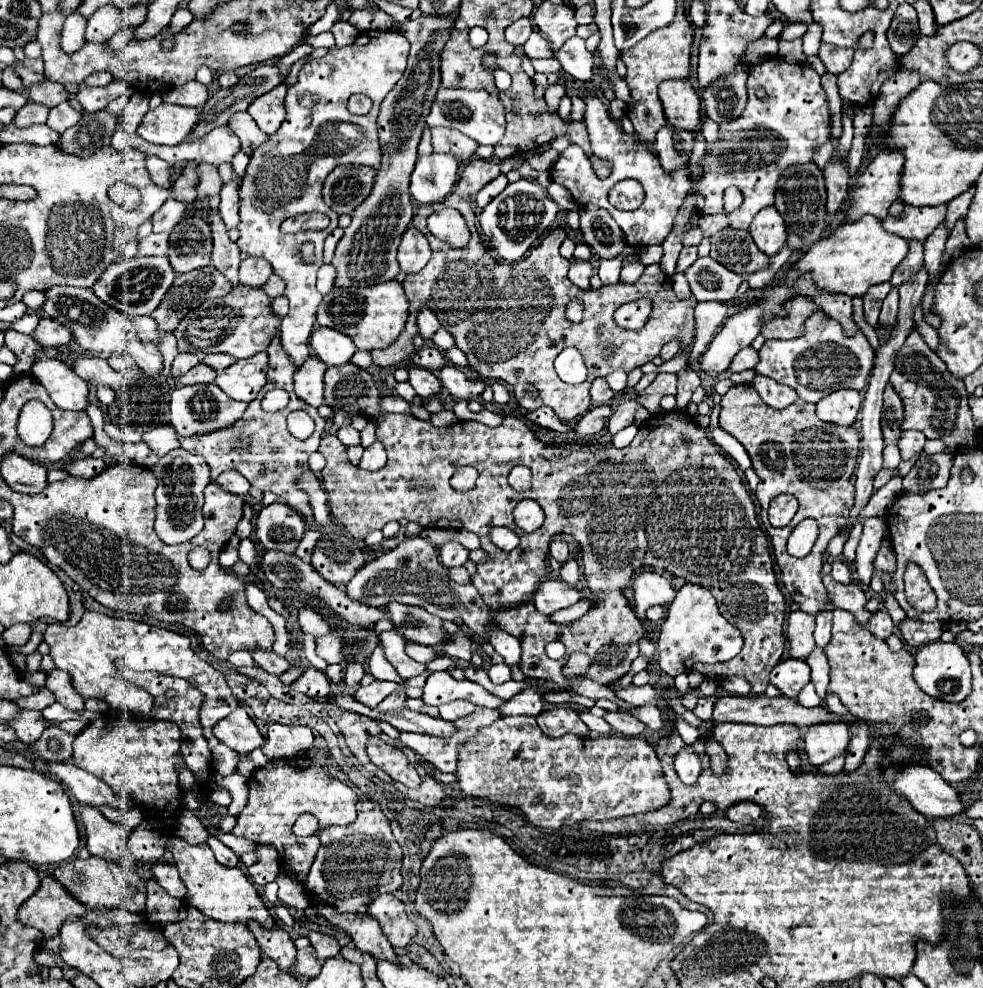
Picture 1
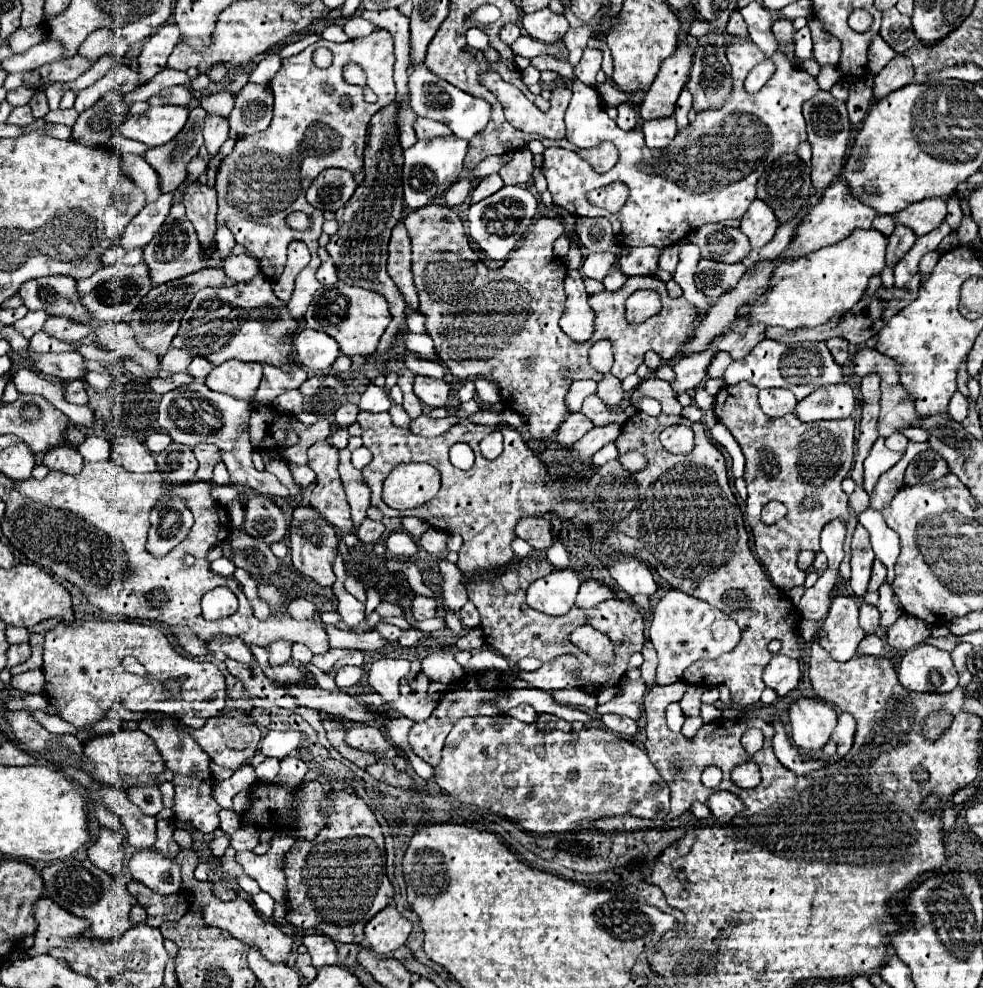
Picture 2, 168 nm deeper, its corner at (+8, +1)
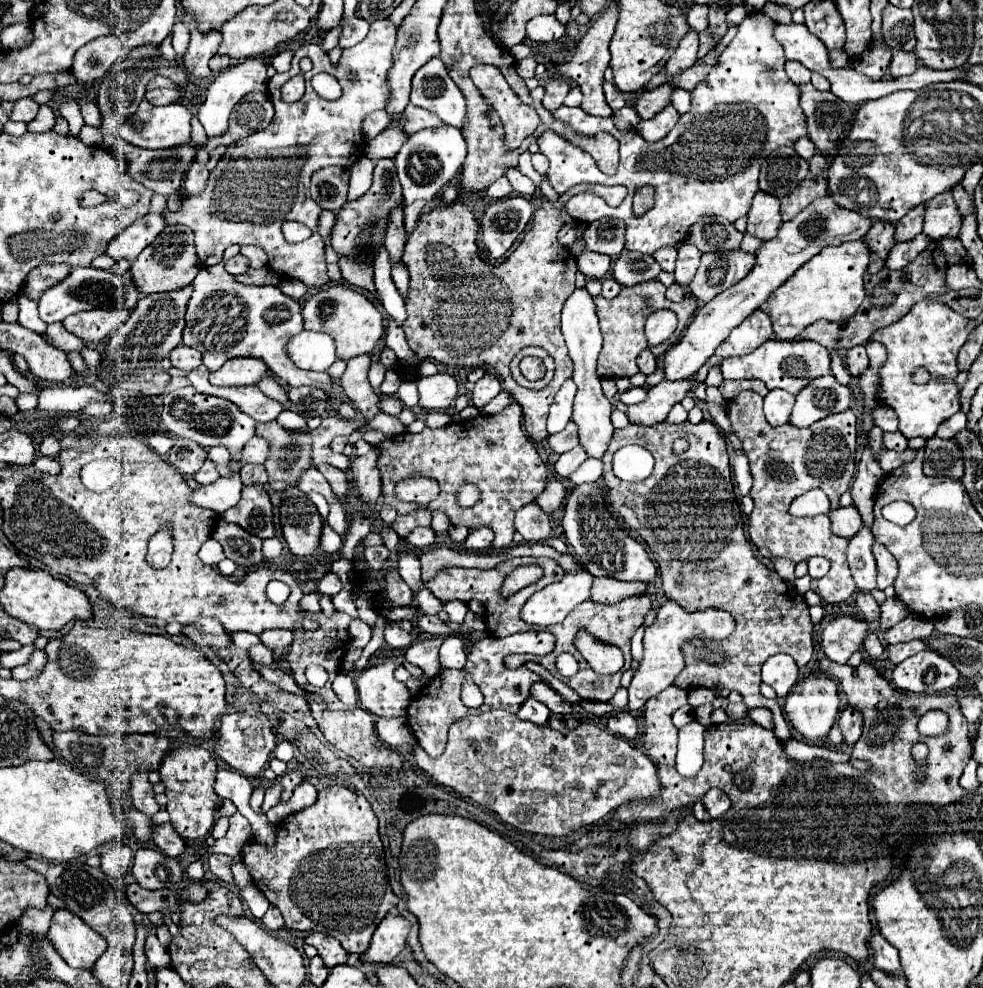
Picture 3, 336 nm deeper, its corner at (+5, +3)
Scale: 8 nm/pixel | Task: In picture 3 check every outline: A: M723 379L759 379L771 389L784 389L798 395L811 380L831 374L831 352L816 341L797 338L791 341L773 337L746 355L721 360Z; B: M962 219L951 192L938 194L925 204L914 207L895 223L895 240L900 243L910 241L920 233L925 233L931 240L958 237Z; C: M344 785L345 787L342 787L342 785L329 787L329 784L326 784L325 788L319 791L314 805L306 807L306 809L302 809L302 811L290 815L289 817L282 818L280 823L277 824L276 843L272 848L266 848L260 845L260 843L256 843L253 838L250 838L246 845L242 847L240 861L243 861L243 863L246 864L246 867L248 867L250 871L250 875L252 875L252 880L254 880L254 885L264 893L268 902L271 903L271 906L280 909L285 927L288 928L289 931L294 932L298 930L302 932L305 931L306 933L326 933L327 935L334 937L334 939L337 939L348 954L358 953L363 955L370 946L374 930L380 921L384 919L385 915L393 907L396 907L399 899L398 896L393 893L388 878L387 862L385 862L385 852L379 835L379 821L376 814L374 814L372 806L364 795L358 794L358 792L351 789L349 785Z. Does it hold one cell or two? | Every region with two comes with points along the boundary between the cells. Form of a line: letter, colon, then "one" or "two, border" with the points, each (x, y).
A: one
B: two, border (925, 204), (922, 222), (923, 232)
C: one

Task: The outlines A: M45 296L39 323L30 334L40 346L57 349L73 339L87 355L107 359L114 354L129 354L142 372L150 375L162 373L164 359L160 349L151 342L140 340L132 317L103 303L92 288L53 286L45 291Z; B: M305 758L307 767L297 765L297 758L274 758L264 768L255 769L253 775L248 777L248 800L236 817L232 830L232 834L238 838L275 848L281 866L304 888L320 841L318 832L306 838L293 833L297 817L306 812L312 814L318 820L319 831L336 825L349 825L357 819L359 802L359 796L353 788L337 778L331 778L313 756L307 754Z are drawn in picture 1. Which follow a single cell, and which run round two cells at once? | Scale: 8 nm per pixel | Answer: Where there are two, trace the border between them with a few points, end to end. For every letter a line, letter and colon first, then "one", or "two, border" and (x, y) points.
A: two, border (42, 315), (63, 323), (68, 328), (72, 338)
B: one

